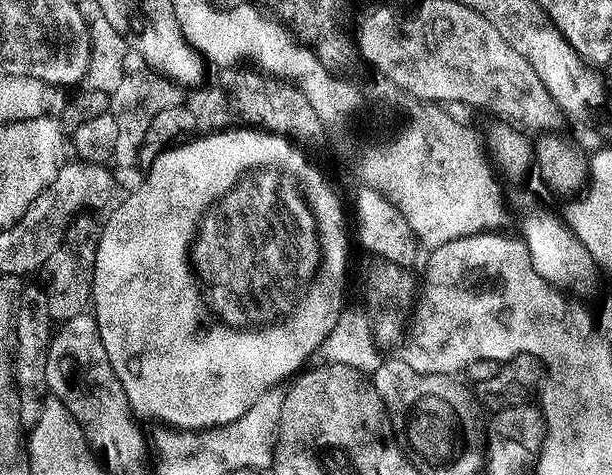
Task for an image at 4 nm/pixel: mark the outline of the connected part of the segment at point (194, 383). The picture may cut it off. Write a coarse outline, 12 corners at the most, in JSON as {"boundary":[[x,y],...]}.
{"boundary":[[291,141],[157,156],[97,238],[130,404],[242,417],[320,350],[273,237]]}

